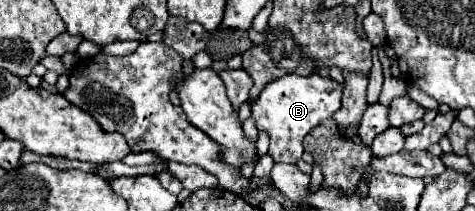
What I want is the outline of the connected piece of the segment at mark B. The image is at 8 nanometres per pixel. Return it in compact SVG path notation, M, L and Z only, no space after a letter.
M285 74L283 78L271 80L255 98L249 102L251 118L257 124L259 132L269 134L271 144L271 158L275 162L297 164L303 156L303 138L321 122L331 118L341 108L341 94L343 86L335 80L321 78L319 74L311 76L297 76Z

